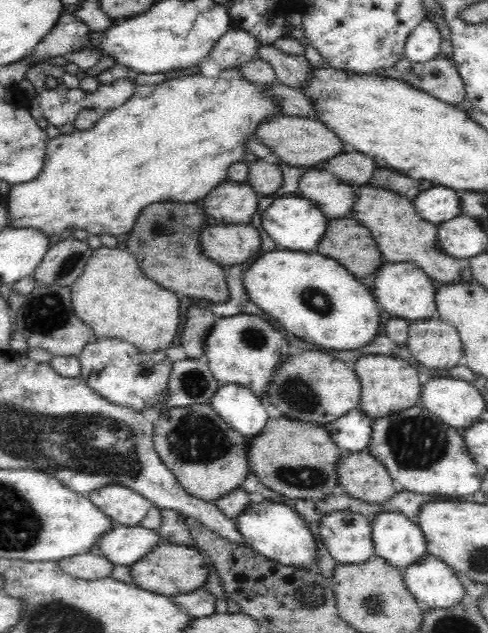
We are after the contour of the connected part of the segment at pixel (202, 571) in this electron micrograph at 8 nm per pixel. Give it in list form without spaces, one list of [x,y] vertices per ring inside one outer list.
[[[159,543],[151,547],[149,553],[143,555],[143,558],[137,559],[131,565],[131,578],[133,578],[134,585],[145,591],[167,597],[203,588],[205,579],[210,575],[210,567],[208,567],[206,560],[203,560],[203,555],[195,547],[179,544]]]

